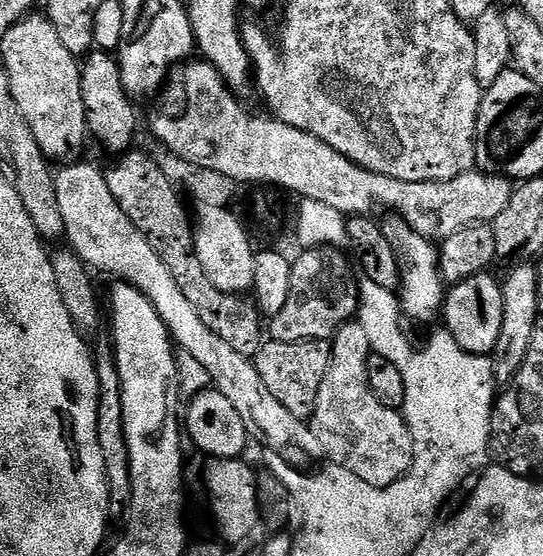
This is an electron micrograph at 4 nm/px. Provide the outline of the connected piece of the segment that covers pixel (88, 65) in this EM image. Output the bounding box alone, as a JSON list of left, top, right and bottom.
[81,49,137,152]

